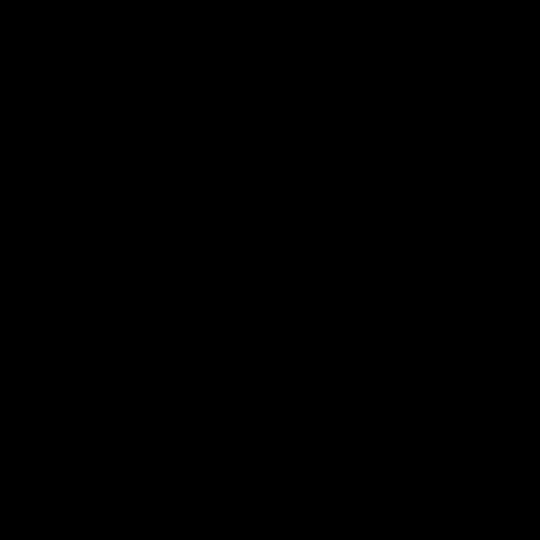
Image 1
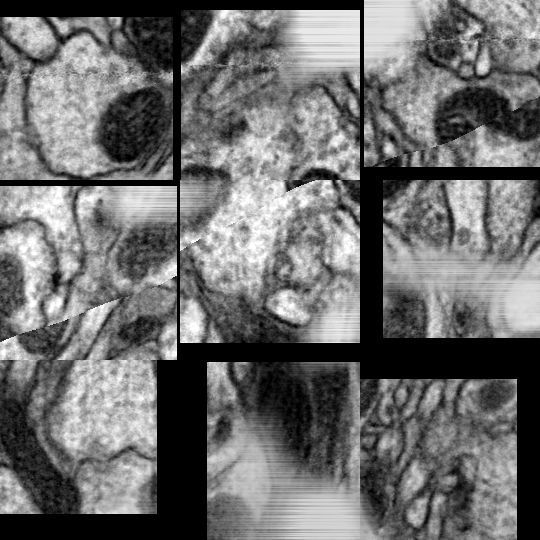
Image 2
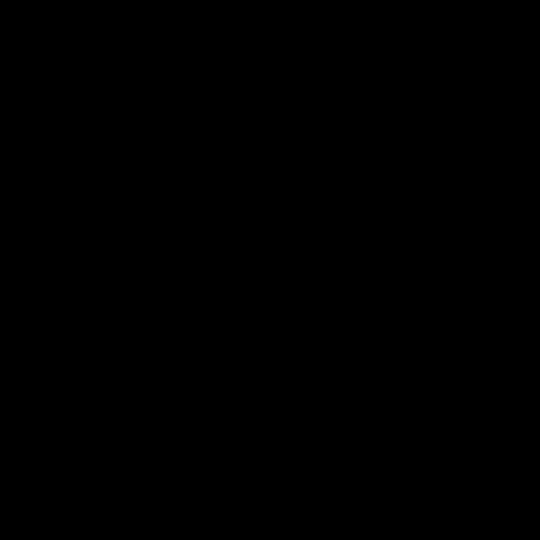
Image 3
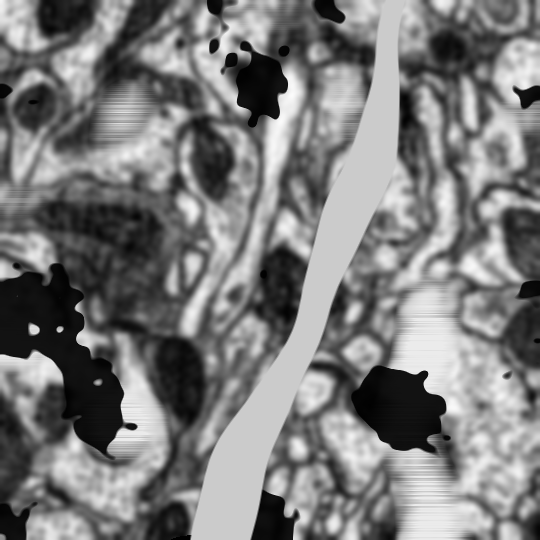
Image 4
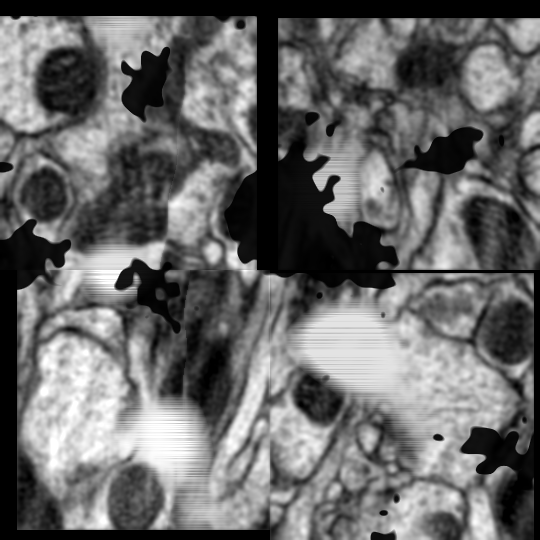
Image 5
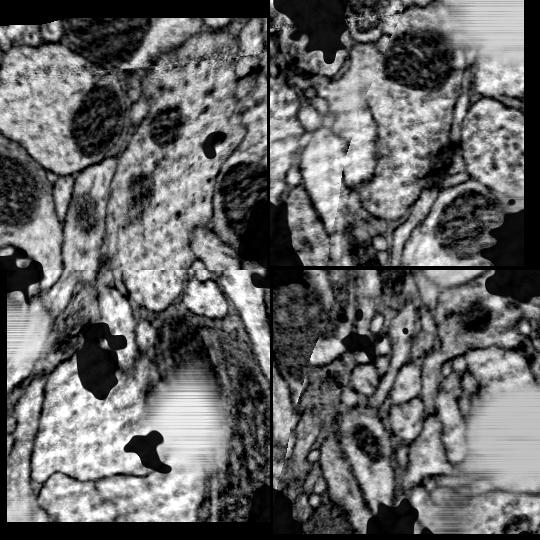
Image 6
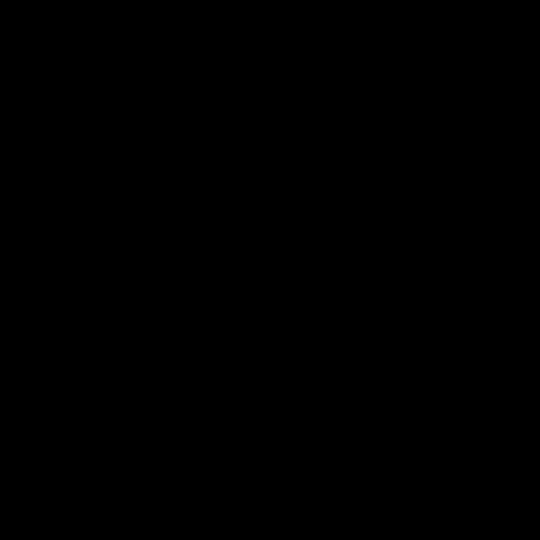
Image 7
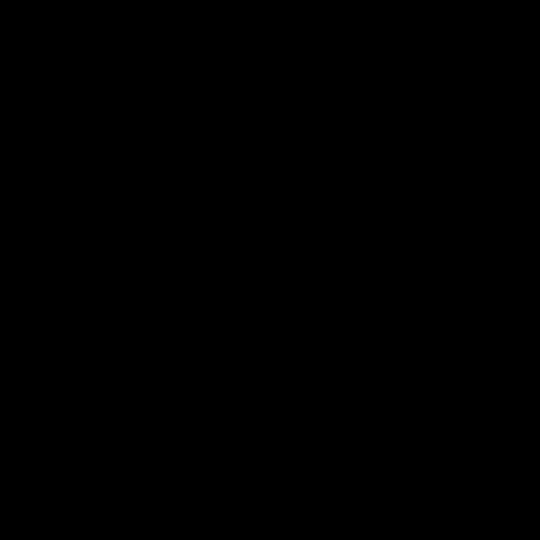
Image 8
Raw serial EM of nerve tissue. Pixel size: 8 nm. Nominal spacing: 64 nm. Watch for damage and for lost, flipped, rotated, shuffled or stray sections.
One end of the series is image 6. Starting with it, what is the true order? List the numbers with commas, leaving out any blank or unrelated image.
6, 2, 5, 4

